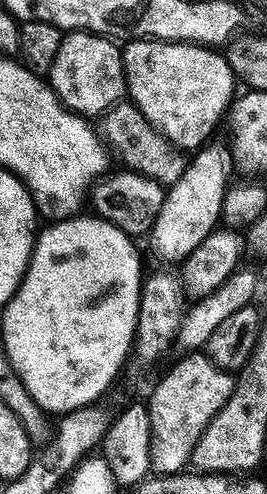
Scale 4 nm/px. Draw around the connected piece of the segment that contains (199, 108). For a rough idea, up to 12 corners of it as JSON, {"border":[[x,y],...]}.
{"border":[[212,47],[123,50],[127,96],[177,150],[199,151],[238,91]]}

